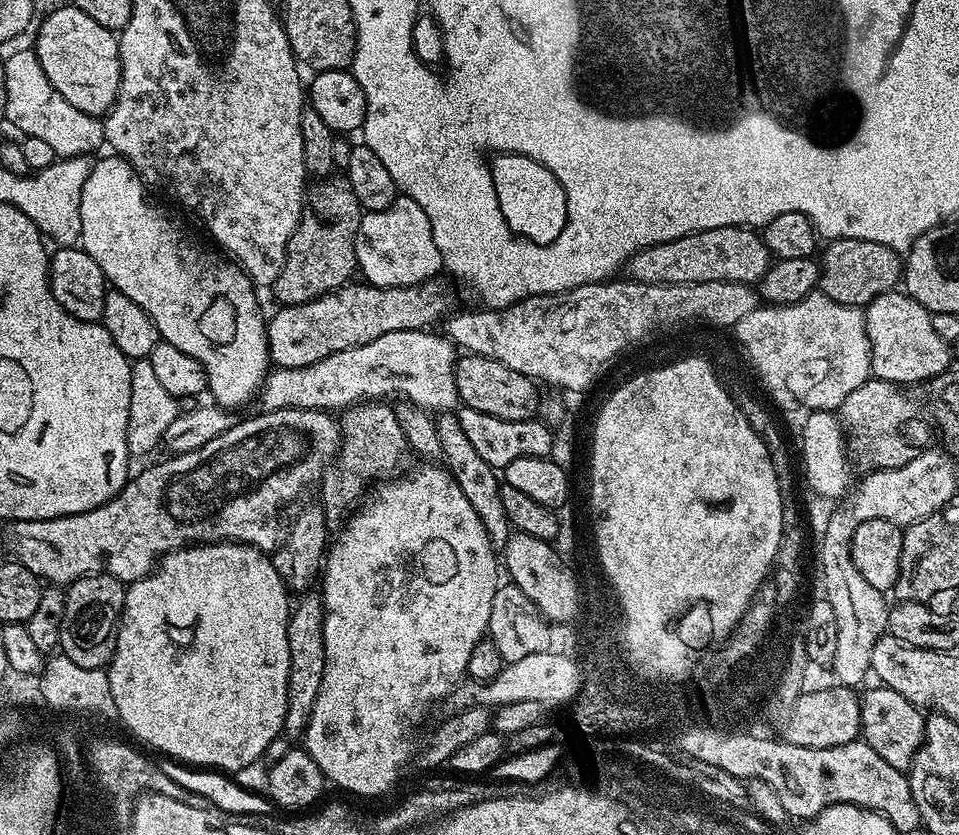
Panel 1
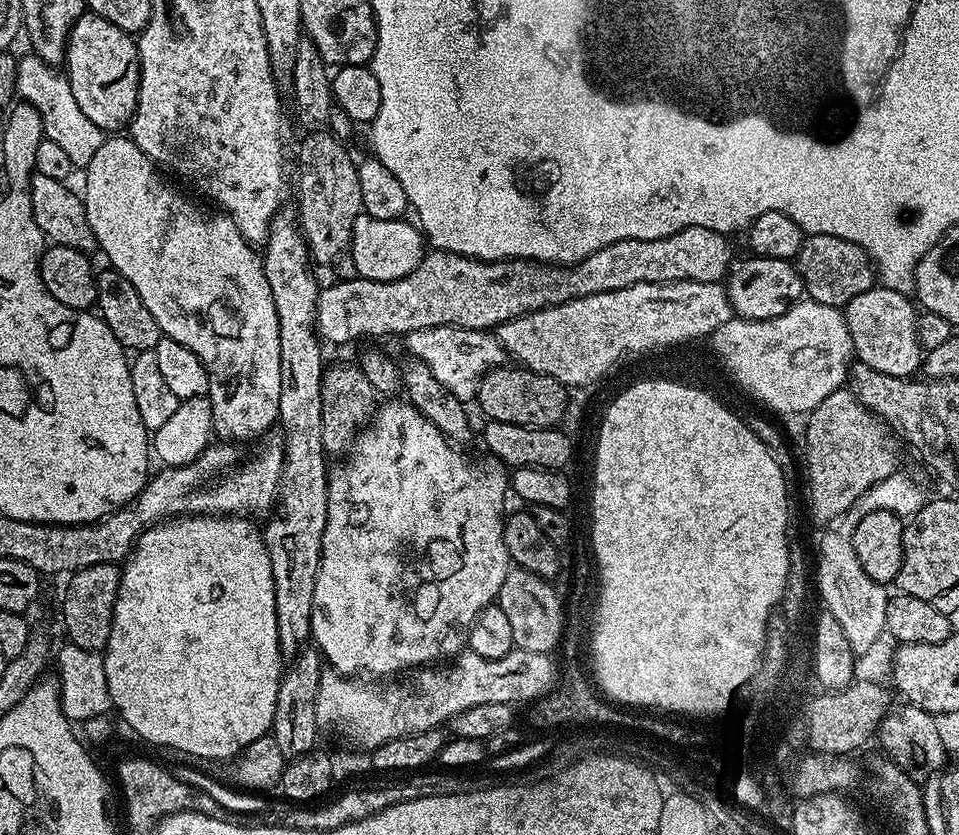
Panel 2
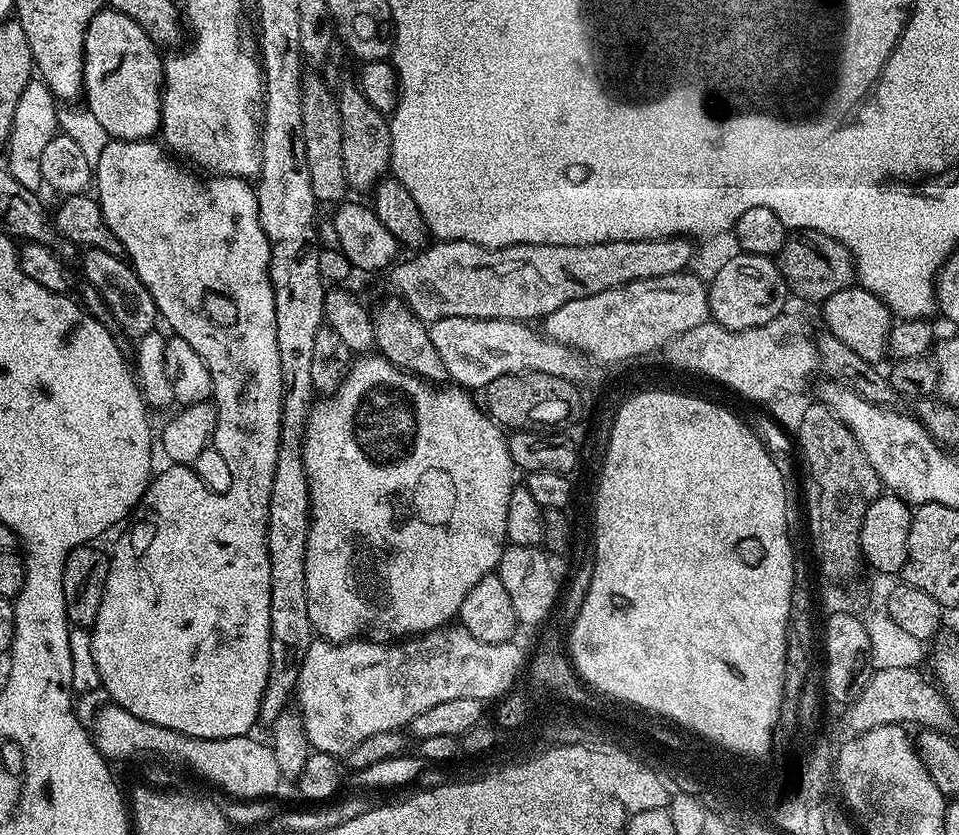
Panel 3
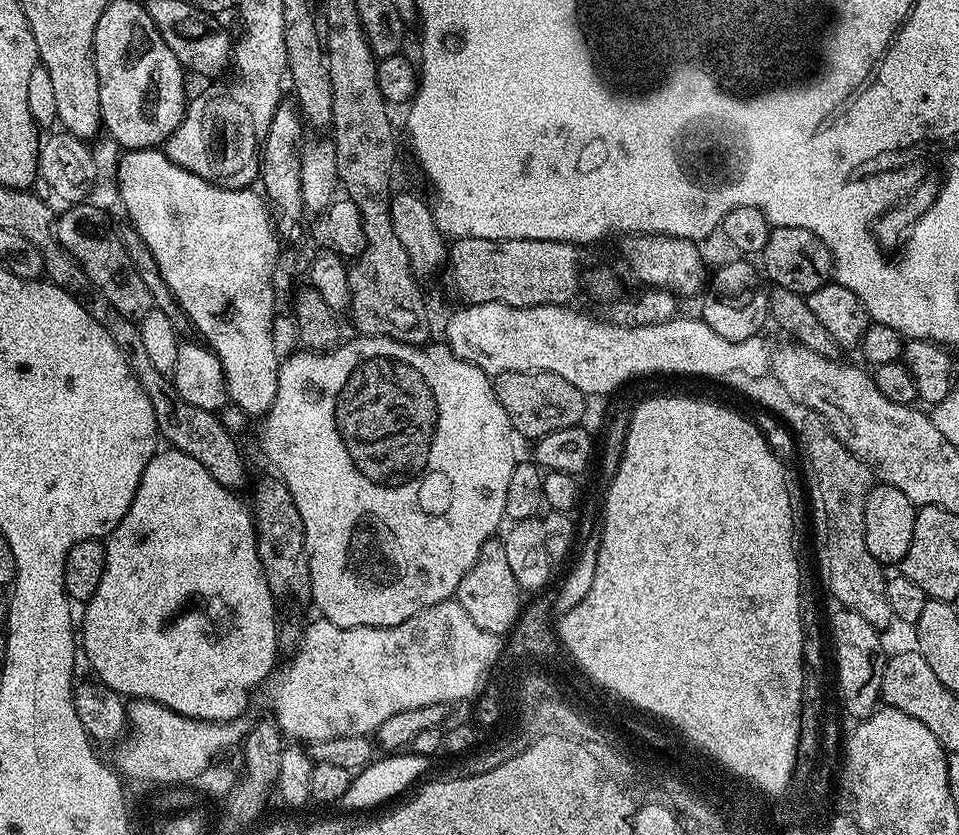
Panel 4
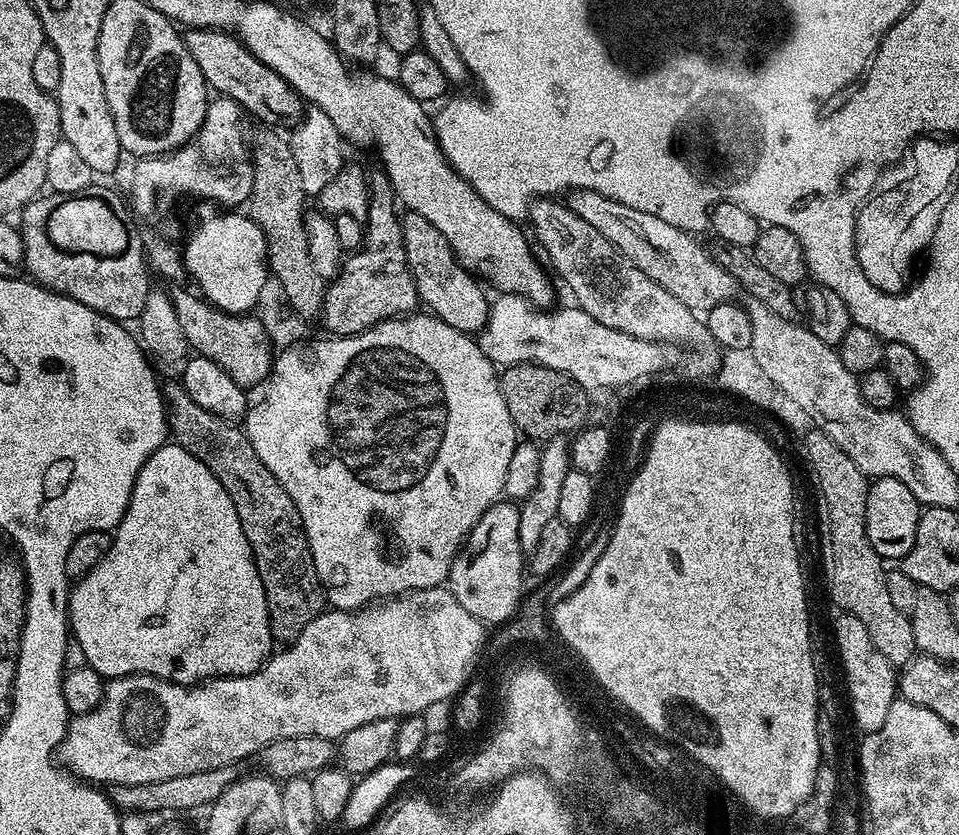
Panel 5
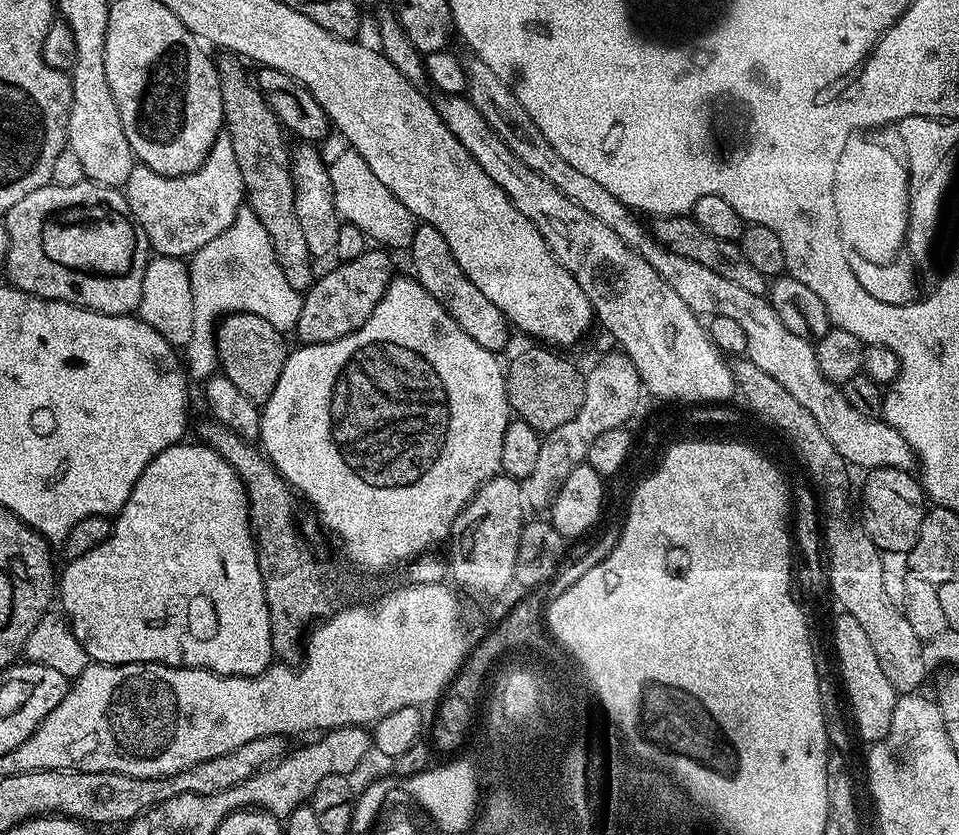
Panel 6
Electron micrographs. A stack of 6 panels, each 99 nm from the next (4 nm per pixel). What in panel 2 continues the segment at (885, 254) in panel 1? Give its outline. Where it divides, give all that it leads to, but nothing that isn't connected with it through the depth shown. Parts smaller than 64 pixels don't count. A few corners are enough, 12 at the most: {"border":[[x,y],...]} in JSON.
{"border":[[805,235],[794,263],[807,299],[843,309],[878,280],[862,246]]}

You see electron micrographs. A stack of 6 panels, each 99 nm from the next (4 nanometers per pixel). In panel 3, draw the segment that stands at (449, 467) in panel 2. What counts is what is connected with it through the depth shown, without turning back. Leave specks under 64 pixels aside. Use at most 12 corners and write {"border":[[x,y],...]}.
{"border":[[364,354],[302,455],[317,637],[451,625],[514,465],[459,386]]}

